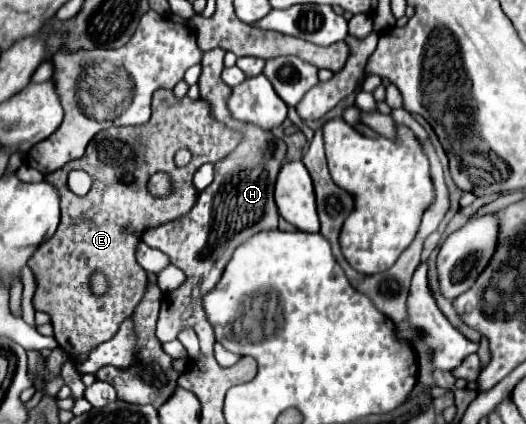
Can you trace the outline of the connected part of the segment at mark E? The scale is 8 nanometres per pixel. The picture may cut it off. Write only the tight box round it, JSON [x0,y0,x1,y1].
[29,89,241,359]

